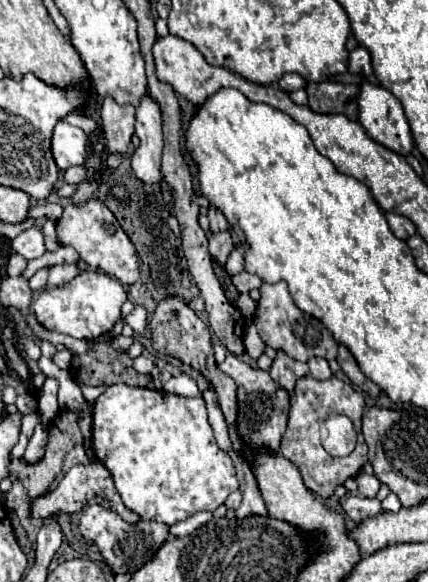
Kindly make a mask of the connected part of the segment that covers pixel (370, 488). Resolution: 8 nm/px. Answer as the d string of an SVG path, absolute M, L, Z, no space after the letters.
M358 476L358 492L366 498L374 498L380 490L380 480L376 476Z

